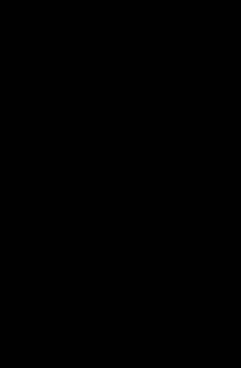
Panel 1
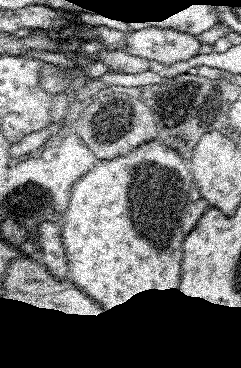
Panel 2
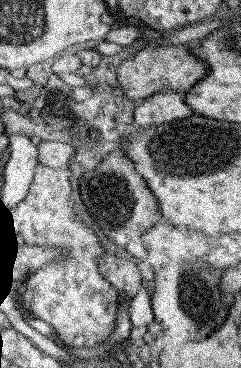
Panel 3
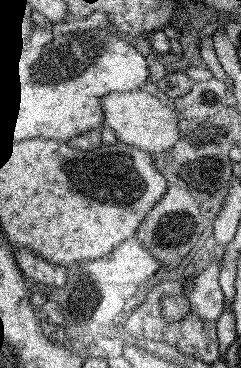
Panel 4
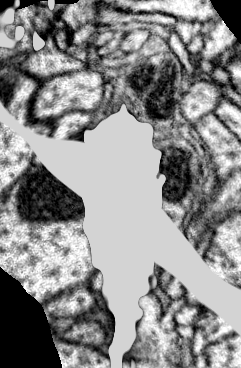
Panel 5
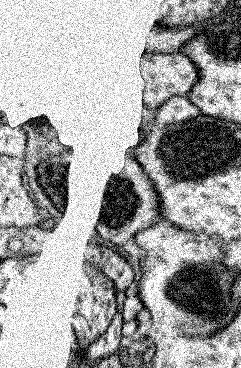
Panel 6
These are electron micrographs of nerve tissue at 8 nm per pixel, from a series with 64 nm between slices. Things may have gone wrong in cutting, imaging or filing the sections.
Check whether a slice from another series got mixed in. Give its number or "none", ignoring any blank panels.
none

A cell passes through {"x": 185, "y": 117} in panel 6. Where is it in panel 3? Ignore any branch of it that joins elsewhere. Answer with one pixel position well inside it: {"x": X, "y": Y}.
{"x": 166, "y": 108}

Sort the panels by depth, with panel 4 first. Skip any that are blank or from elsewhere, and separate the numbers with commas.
4, 2, 5, 6, 3

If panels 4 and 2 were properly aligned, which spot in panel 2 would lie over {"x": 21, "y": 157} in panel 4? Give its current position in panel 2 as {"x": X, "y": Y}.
{"x": 162, "y": 281}

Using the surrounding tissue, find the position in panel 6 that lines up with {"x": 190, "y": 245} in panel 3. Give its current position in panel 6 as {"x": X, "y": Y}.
{"x": 206, "y": 248}

